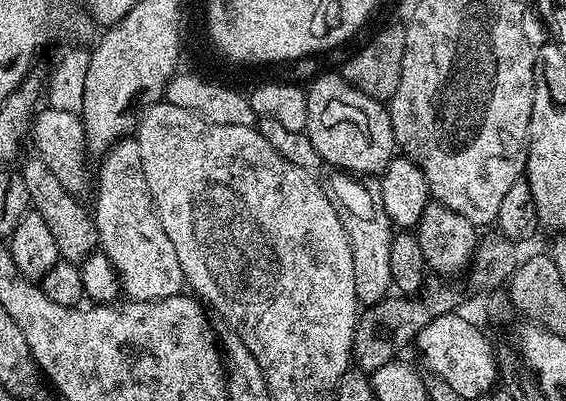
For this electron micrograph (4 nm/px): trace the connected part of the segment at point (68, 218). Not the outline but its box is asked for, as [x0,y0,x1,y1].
[19,154,100,265]

